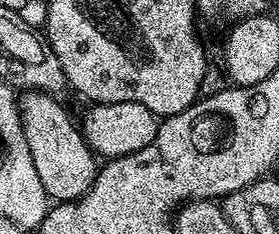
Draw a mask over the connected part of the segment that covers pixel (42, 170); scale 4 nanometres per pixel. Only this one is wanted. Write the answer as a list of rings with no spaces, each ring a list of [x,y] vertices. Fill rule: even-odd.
[[[25,91],[19,96],[20,120],[22,133],[26,133],[26,145],[30,145],[30,157],[34,160],[34,169],[42,180],[42,189],[46,189],[49,200],[56,203],[69,203],[71,199],[81,199],[96,179],[98,159],[88,142],[84,140],[84,132],[72,120],[72,115],[59,103],[55,94],[47,91]]]

